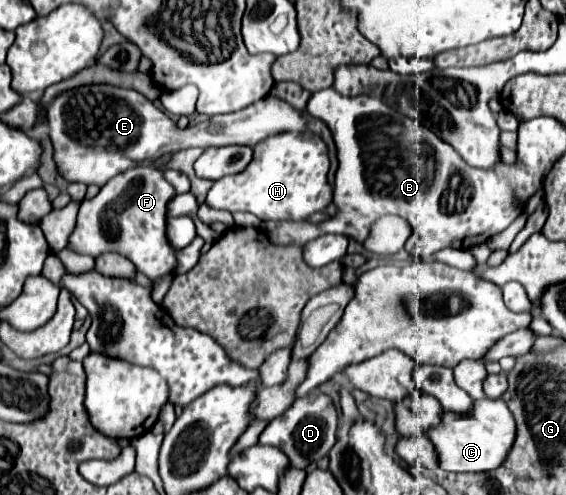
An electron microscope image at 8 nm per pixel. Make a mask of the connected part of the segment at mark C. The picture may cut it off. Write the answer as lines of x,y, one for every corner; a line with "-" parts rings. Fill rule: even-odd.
481,399
475,401
475,407
469,415
443,413
443,423
437,429
431,429
429,439
433,441
439,463
445,471
453,473
483,473
493,471
503,465
503,459
515,443
515,417
507,409
503,399

